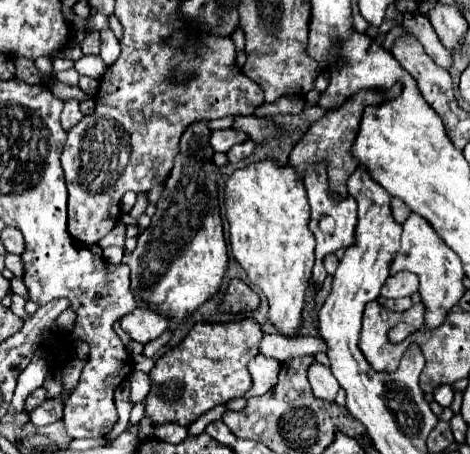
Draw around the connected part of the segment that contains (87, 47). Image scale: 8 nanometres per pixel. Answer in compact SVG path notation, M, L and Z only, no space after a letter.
M90 32L86 34L86 38L80 42L84 54L98 54L100 52L100 34L98 32Z

